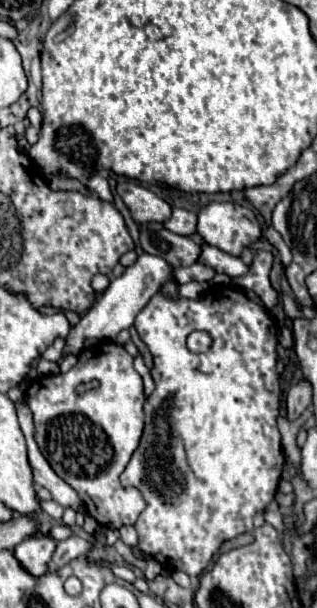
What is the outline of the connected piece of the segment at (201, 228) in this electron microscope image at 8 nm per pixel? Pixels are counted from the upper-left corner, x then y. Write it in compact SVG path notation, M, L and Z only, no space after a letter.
M211 201L197 213L197 233L205 243L229 255L239 255L243 247L259 239L261 227L251 209L237 203Z

